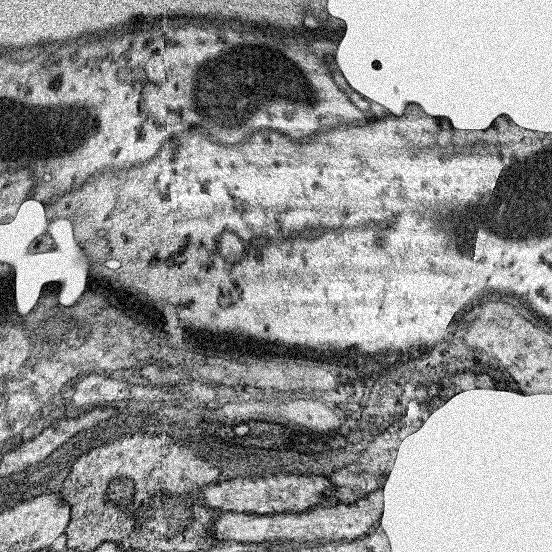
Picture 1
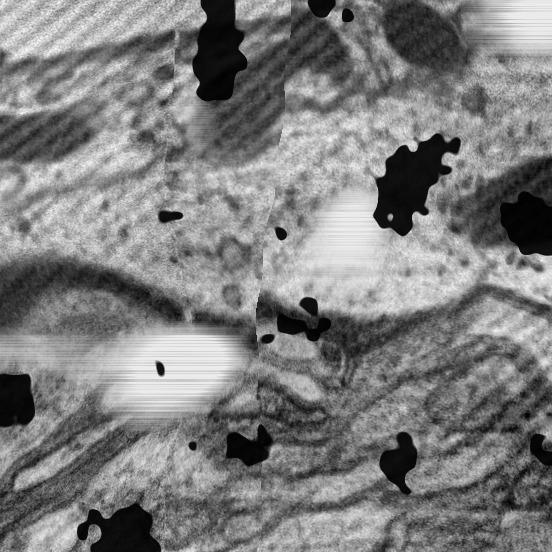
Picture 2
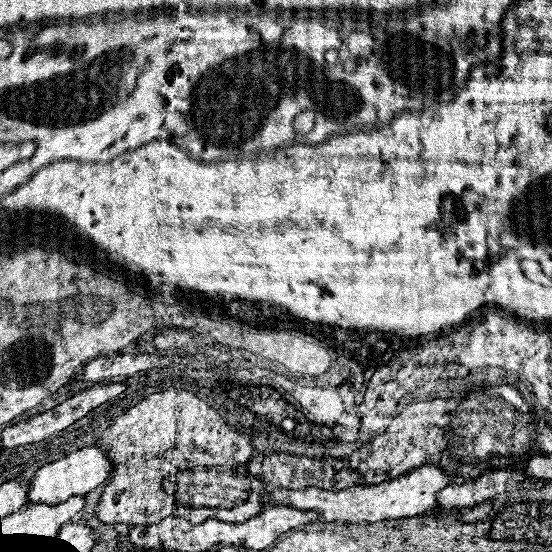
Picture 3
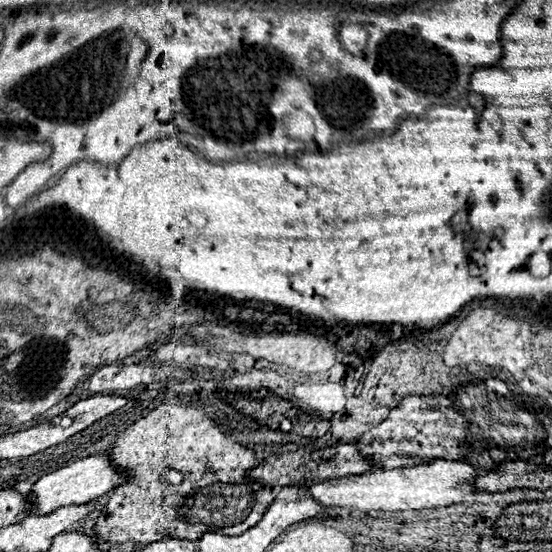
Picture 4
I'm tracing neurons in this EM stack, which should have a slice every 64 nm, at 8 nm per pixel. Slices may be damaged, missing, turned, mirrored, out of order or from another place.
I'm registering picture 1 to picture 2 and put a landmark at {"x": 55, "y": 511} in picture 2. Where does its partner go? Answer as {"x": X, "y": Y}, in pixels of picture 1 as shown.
{"x": 44, "y": 495}

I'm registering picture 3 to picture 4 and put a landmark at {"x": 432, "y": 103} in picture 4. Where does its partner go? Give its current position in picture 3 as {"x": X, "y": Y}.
{"x": 429, "y": 106}

